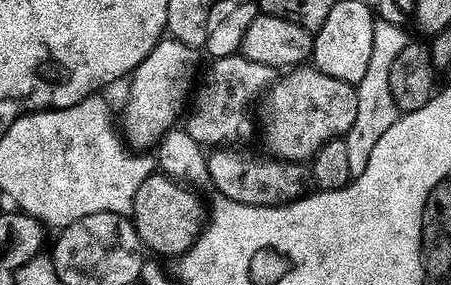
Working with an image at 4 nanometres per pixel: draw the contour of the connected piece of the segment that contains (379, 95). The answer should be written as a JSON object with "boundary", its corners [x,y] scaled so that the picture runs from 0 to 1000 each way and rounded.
{"boundary":[[[836,67],[829,91],[829,161],[820,172],[820,221],[812,232],[812,263],[803,288],[785,302],[794,344],[794,404],[785,411],[785,442],[776,442],[776,456],[761,481],[780,625],[812,596],[812,568],[820,568],[820,537],[829,512],[838,512],[838,484],[847,484],[847,470],[856,470],[856,456],[865,456],[865,442],[874,442],[882,414],[874,330],[865,330],[865,232],[909,147],[909,126],[896,109],[889,88],[845,67]]]}

